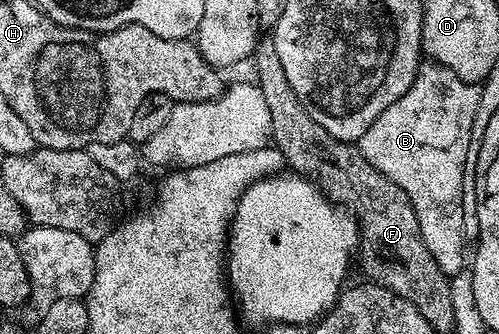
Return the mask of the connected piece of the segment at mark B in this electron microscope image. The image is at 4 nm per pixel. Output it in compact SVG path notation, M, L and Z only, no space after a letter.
M426 62L418 69L418 76L412 86L399 100L392 102L356 143L358 149L412 202L412 210L416 210L416 222L420 222L420 234L424 238L424 246L436 258L436 266L444 270L448 277L457 277L456 274L468 264L468 248L466 252L466 236L462 231L466 228L466 200L468 204L468 175L465 172L465 159L468 155L468 144L471 141L472 126L476 118L476 110L480 106L482 89L479 85L469 84L460 79L452 70L442 64Z

